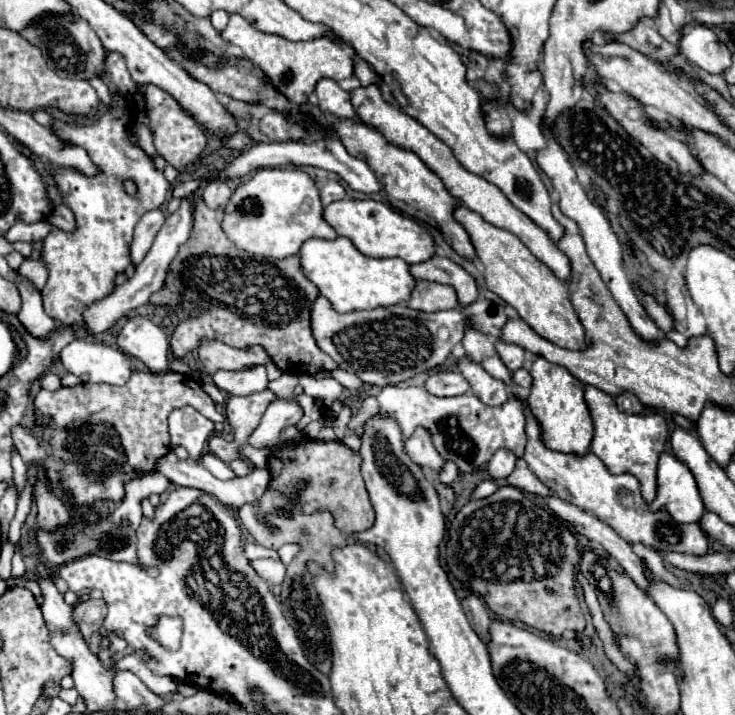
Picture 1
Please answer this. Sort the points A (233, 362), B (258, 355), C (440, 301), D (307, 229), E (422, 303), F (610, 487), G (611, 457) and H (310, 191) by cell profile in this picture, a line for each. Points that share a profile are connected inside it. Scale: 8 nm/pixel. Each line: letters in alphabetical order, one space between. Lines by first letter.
A B
C E
D H
F
G

